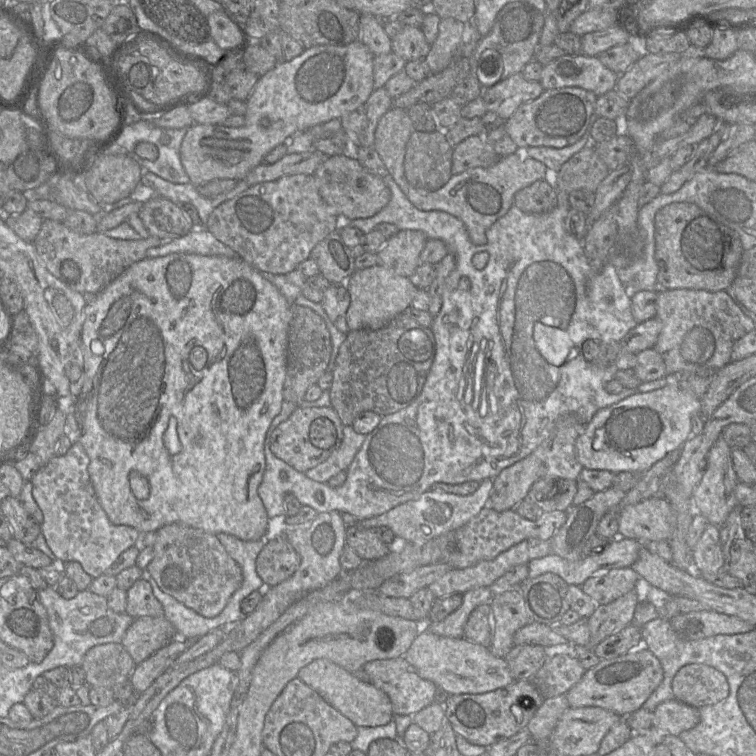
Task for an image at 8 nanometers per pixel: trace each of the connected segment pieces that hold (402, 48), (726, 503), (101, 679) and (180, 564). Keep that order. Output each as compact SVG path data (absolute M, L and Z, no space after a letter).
M404 25L401 31L391 38L392 52L406 62L426 59L431 50L420 27Z
M720 435L707 453L703 477L692 494L693 509L707 518L710 524L721 526L738 505L731 448Z
M105 643L92 647L86 652L81 664L89 687L108 689L129 680L135 666L121 643Z
M181 523L168 524L157 531L154 557L144 570L165 594L205 618L214 618L227 605L243 582L242 570L227 553L215 534Z

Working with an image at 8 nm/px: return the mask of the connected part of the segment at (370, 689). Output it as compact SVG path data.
M327 658L314 659L299 670L297 677L357 727L382 726L393 719L392 704L386 693L371 682L361 681L353 673Z

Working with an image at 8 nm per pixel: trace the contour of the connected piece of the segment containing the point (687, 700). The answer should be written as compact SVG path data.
M688 664L672 680L675 700L696 709L714 705L729 695L729 684L723 673L705 664Z

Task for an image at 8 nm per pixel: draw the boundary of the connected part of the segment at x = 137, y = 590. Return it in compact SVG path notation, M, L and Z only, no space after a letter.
M140 578L128 589L126 613L134 619L164 617L163 606L154 596L149 582Z

